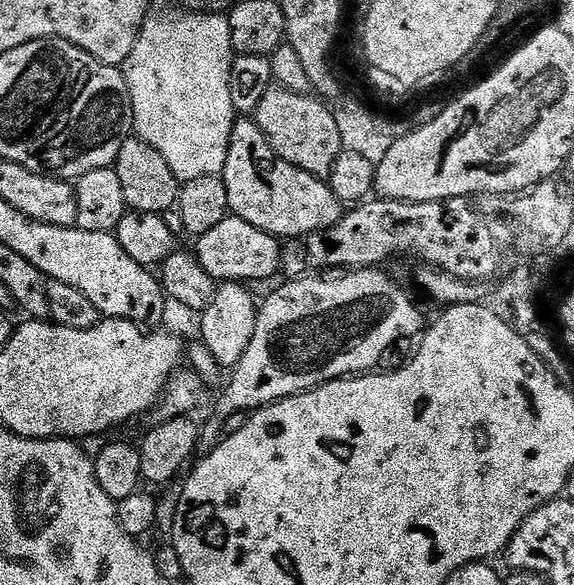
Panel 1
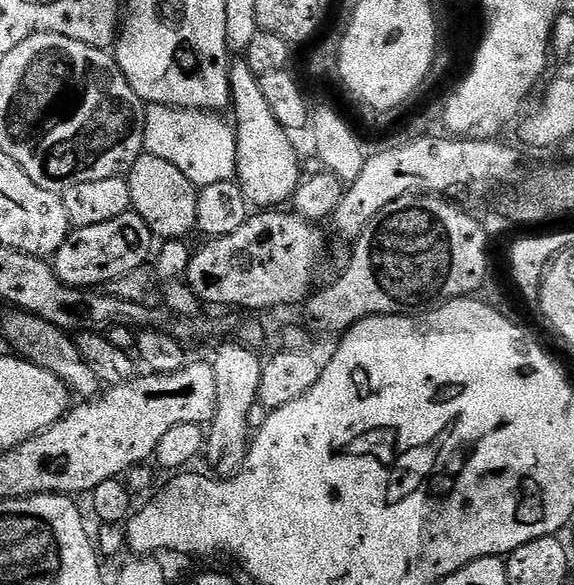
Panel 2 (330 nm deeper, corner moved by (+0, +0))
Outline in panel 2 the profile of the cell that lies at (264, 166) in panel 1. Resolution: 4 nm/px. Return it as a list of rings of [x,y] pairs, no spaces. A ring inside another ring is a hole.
[[[240,58],[240,61],[233,63],[228,69],[230,78],[230,90],[232,91],[231,109],[236,110],[234,119],[234,131],[236,133],[236,180],[243,190],[249,205],[260,210],[272,210],[277,206],[284,206],[288,199],[297,195],[302,183],[300,176],[300,156],[292,145],[293,137],[287,128],[283,128],[274,118],[274,110],[270,110],[270,102],[266,102],[266,94],[262,94],[260,77],[255,76],[250,70],[247,59]]]

